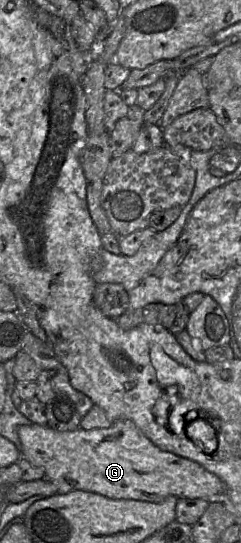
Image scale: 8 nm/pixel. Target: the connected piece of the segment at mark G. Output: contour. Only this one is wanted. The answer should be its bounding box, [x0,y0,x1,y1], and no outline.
[18,419,225,503]

